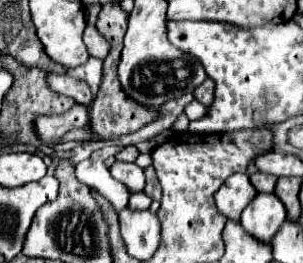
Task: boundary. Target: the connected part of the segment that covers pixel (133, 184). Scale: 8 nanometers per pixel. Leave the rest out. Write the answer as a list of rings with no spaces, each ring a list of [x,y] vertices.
[[[115,160],[115,164],[109,168],[109,172],[111,172],[111,176],[115,180],[123,182],[129,188],[129,192],[143,192],[145,174],[135,162],[119,162],[119,160]]]

